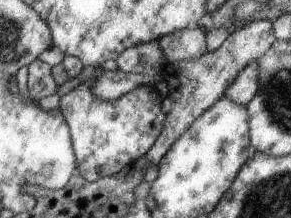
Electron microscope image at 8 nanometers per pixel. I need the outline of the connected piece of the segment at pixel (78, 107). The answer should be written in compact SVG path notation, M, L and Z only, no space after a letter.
M89 80L60 97L59 110L71 127L75 146L77 173L94 182L126 169L148 153L163 131L167 115L163 114L161 91L155 86L139 86L115 101L99 99L89 91Z

